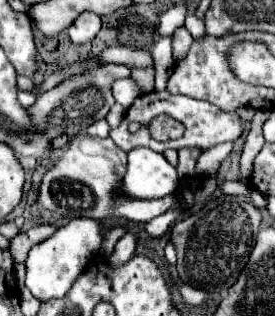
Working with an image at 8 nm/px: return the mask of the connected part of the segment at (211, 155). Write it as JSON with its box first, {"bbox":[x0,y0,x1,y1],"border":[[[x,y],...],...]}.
{"bbox":[195,142,234,176],"border":[[[226,142],[201,152],[201,156],[197,158],[197,166],[195,166],[197,176],[213,176],[219,170],[221,162],[229,156],[233,144],[234,142]]]}

